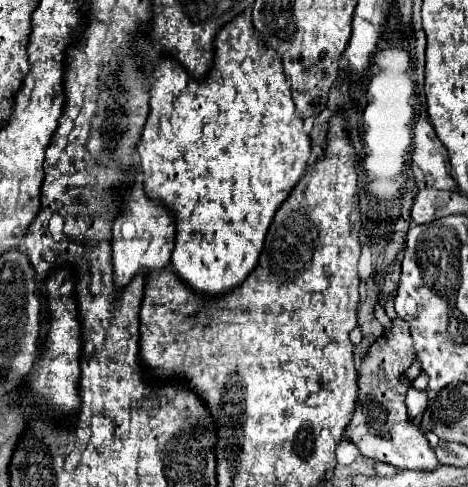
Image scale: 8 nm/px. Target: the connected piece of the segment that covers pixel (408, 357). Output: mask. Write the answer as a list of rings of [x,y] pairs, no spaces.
[[[395,318],[391,322],[393,328],[371,344],[361,360],[359,396],[355,400],[355,414],[345,430],[345,438],[353,442],[363,456],[393,464],[397,470],[431,470],[437,468],[439,462],[435,460],[423,430],[413,424],[405,406],[407,390],[413,386],[409,380],[403,380],[405,370],[415,360],[413,338],[409,334],[409,324],[403,322],[403,318]]]

